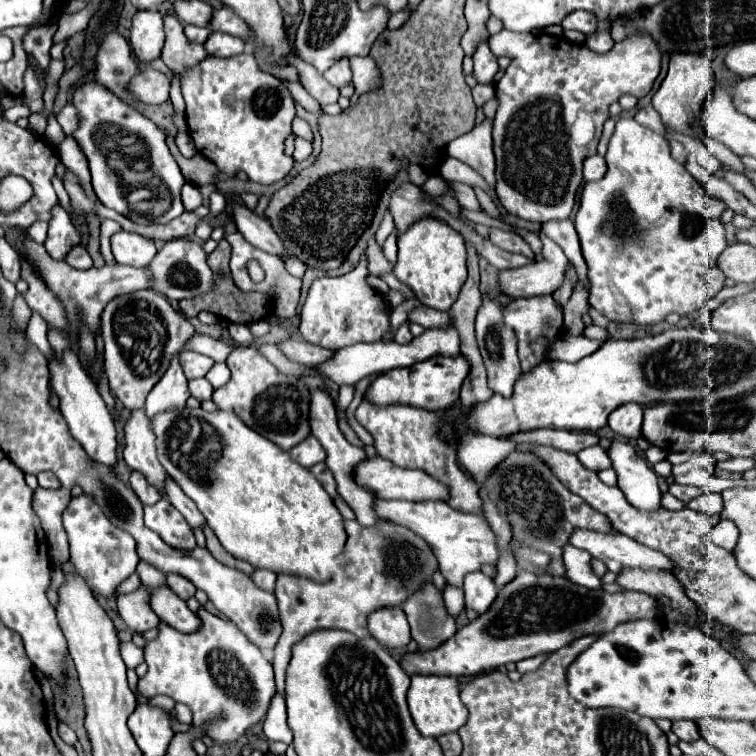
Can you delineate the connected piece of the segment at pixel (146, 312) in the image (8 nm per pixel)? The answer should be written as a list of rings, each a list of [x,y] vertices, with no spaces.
[[[141,290],[107,302],[101,314],[101,334],[105,342],[105,372],[109,388],[125,408],[137,410],[145,406],[147,394],[169,368],[171,356],[195,334],[195,328],[163,294]]]

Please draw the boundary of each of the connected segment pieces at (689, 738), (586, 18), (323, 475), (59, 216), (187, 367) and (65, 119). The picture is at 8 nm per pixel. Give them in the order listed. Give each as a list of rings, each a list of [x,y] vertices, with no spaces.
[[[677,720],[677,722],[673,722],[671,730],[679,736],[679,740],[685,740],[685,742],[693,742],[693,740],[701,738],[697,724],[691,720]]]
[[[577,10],[577,12],[571,12],[561,22],[561,26],[563,26],[563,30],[577,30],[577,32],[583,32],[583,34],[593,34],[597,30],[597,20],[595,20],[593,14]]]
[[[321,462],[321,464],[313,466],[311,472],[317,476],[317,480],[323,484],[323,488],[325,488],[333,498],[335,498],[335,496],[337,496],[337,484],[335,484],[335,478],[333,478],[331,470]]]
[[[57,204],[51,210],[49,232],[47,232],[47,240],[43,244],[47,254],[55,260],[63,260],[67,250],[71,250],[71,246],[75,246],[77,242],[79,242],[79,234],[75,234],[69,214],[65,212],[65,208],[61,204]]]
[[[183,352],[181,364],[183,364],[183,372],[185,372],[187,380],[193,380],[193,378],[203,378],[215,362],[209,356],[203,356],[197,352]]]
[[[67,104],[61,114],[57,114],[57,122],[61,124],[65,136],[71,136],[77,128],[79,128],[79,116],[77,116],[77,110],[73,104]]]

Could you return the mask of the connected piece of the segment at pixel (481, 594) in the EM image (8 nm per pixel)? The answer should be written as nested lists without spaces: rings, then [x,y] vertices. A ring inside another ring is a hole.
[[[471,572],[471,576],[465,576],[463,590],[465,590],[465,606],[475,610],[477,614],[487,612],[487,608],[493,604],[497,596],[497,586],[483,572]]]

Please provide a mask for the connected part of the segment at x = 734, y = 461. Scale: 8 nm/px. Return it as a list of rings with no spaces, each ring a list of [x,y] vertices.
[[[729,458],[725,462],[717,462],[717,468],[727,470],[727,472],[745,472],[749,468],[753,468],[753,458]]]

